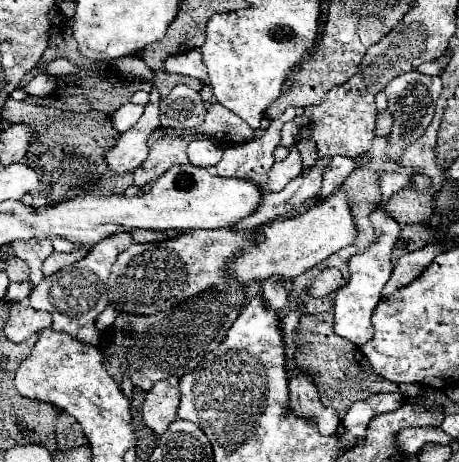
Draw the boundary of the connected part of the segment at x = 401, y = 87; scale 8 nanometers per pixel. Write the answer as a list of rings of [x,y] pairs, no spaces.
[[[412,70],[412,72],[406,72],[406,74],[392,78],[392,82],[384,90],[388,99],[388,108],[394,118],[392,131],[387,136],[388,146],[385,154],[388,159],[400,162],[405,147],[424,134],[424,130],[428,128],[428,124],[434,116],[434,106],[436,106],[436,100],[440,96],[440,90],[442,90],[440,76],[428,76],[428,74],[422,74],[418,70]]]

